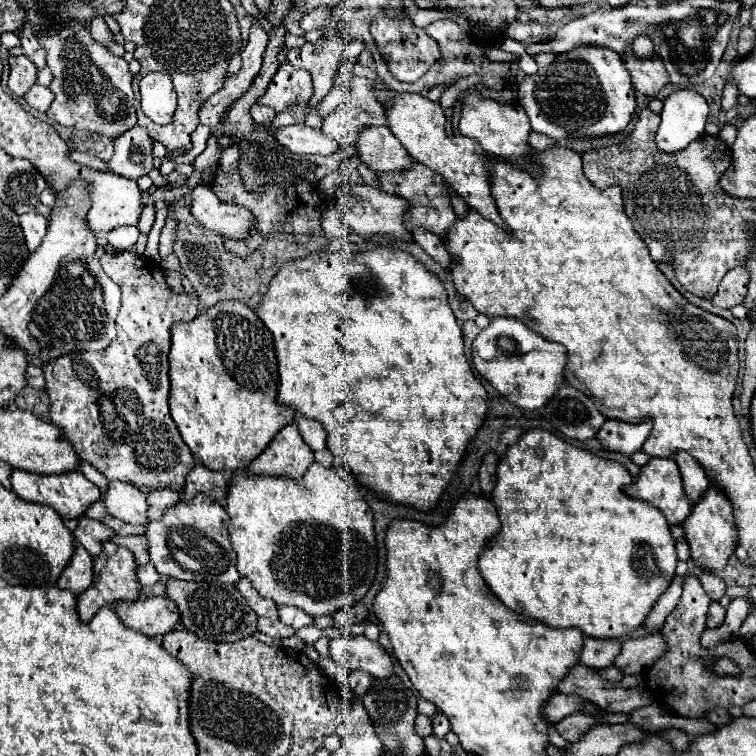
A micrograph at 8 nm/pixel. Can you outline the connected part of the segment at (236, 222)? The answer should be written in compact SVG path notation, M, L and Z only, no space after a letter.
M197 185L189 193L191 215L211 231L231 239L245 239L253 227L253 217L247 209L223 203L209 185Z

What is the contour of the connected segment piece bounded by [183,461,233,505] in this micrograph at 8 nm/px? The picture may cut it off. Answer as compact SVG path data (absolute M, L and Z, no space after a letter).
M197 461L195 467L187 475L183 499L193 499L197 493L205 493L223 505L223 501L227 497L227 483L231 477L233 477L233 473L211 471L203 463Z

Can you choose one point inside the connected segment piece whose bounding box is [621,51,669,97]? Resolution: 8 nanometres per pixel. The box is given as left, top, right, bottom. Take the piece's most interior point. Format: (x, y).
(649, 76)

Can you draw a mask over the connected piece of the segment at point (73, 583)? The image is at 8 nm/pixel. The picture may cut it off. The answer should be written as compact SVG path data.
M75 543L75 545L77 545L75 547L75 553L73 553L69 565L63 569L57 585L61 589L69 589L75 595L79 595L93 581L93 571L91 571L93 569L93 557L79 543Z

